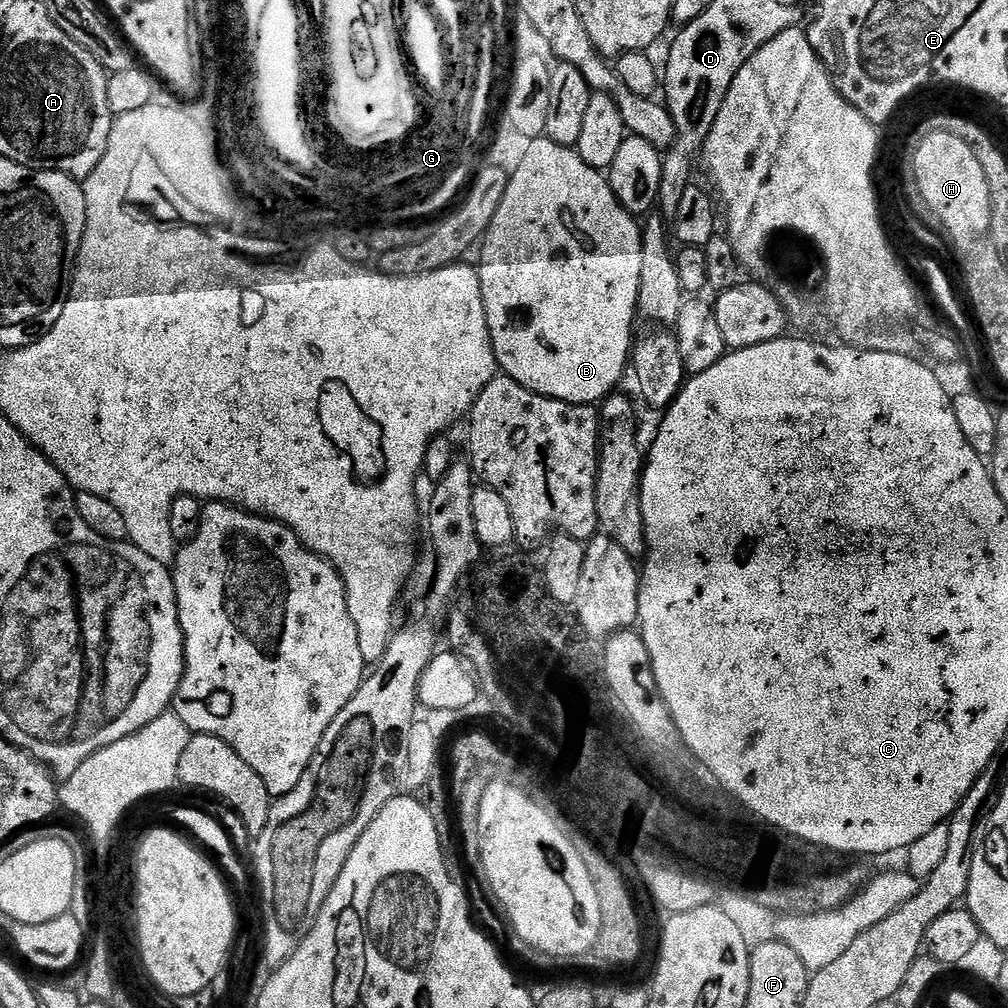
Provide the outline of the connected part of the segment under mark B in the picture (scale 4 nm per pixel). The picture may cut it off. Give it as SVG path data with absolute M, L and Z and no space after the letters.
M536 138L531 141L526 158L510 174L509 185L506 186L505 197L490 222L488 231L479 245L480 285L482 286L482 302L486 306L486 322L492 339L492 349L496 355L499 371L509 376L514 382L526 386L534 394L549 396L567 404L599 405L617 391L620 379L624 376L624 368L629 367L630 353L634 347L632 323L638 320L638 294L642 282L642 224L631 212L625 210L618 202L614 190L608 185L607 175L601 169L586 166L575 148L558 146L558 142L547 138Z

